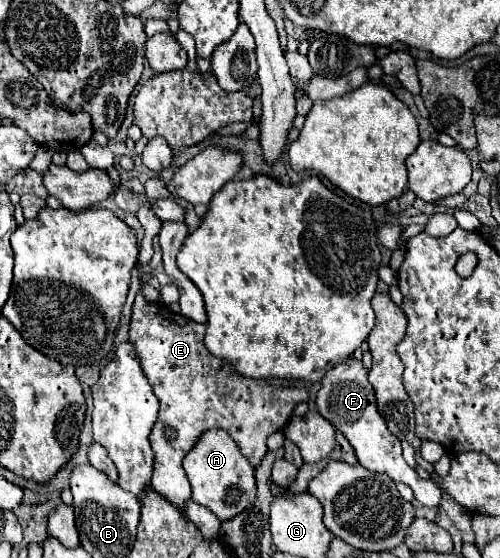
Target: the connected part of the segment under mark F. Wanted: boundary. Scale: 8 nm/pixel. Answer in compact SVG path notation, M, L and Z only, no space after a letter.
M348 358L346 362L334 366L322 380L320 380L322 388L316 396L316 406L318 412L336 428L340 430L348 442L352 444L358 462L374 472L384 472L388 474L394 482L404 482L414 490L414 498L424 504L424 506L440 506L442 500L442 492L438 490L438 486L434 486L430 480L422 480L418 478L416 470L410 468L406 464L406 460L402 458L402 448L400 448L400 440L388 430L384 418L378 412L376 406L376 396L372 390L372 384L368 382L368 368L356 360L356 358Z

